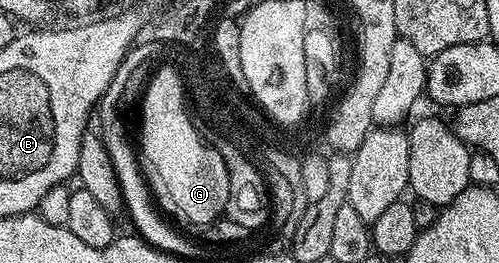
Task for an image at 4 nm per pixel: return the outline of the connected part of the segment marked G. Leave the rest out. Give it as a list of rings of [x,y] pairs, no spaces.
[[[174,66],[155,69],[147,81],[140,98],[140,158],[145,165],[146,162],[150,165],[148,185],[157,205],[171,219],[179,218],[182,222],[205,228],[225,215],[229,186],[226,185],[226,170],[222,170],[222,162],[218,162],[218,154],[214,154],[214,150],[206,150],[206,146],[198,142],[198,132],[192,118],[182,114],[182,94],[178,94],[182,85],[182,76]]]

